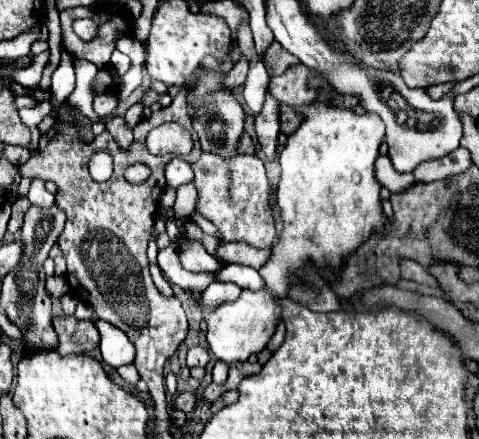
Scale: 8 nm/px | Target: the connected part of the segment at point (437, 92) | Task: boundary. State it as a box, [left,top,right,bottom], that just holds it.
[426,82,457,100]

